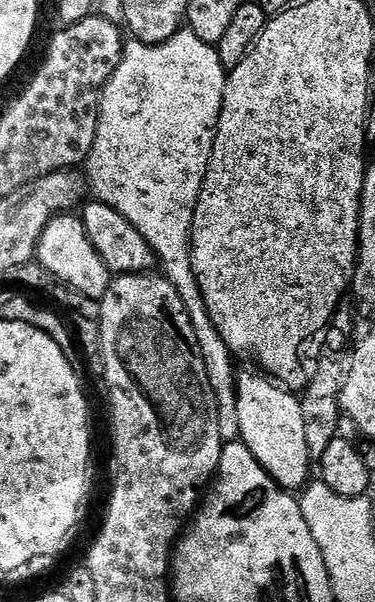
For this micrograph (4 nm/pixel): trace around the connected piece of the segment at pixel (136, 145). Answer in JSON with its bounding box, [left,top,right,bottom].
[86,28,240,444]

